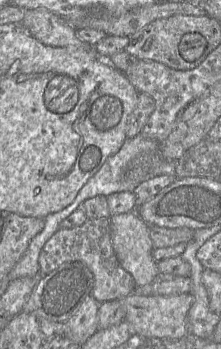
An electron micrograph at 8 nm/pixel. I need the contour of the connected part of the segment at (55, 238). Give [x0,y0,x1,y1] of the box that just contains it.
[39,218,136,304]

